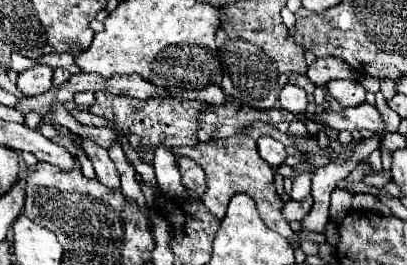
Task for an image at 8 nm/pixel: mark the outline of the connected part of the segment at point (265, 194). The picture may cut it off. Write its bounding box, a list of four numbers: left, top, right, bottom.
[173,134,293,238]

